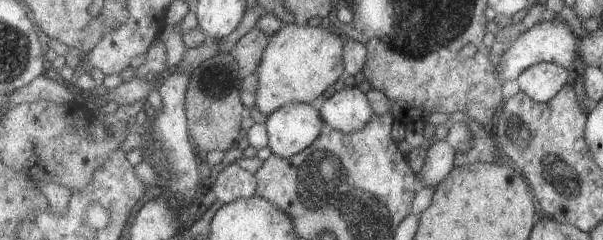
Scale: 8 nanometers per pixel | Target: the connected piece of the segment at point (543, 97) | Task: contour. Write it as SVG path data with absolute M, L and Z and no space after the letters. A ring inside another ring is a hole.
M538 63L523 70L515 80L519 91L533 102L548 102L559 88L572 78L573 72L552 63Z

